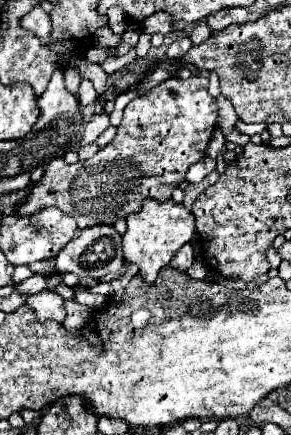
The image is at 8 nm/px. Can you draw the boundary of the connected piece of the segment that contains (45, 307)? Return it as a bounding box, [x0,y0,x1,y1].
[27,290,65,322]

